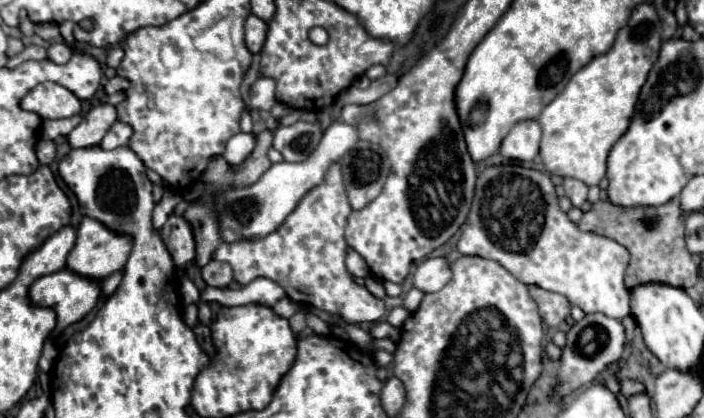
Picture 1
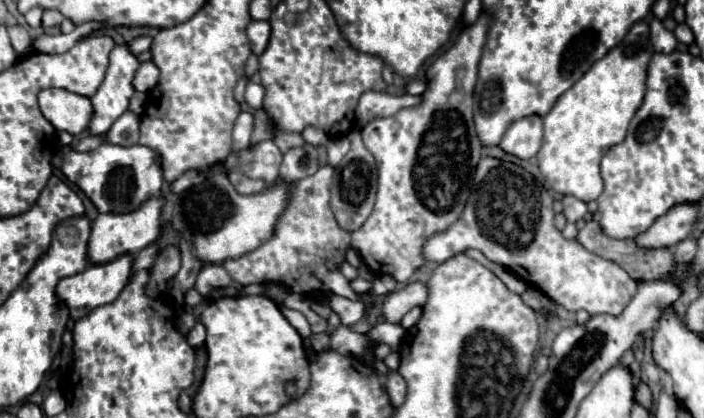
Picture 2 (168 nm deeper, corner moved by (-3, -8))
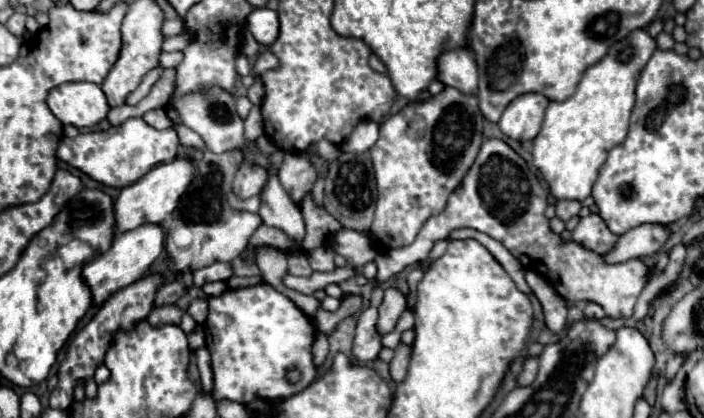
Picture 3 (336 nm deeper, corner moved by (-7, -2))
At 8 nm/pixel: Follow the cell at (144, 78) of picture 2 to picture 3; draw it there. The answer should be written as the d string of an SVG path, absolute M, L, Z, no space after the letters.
M179 51L161 53L161 57L159 57L159 67L163 67L163 69L173 69L175 65L179 65L181 59L183 59L183 55L181 55Z

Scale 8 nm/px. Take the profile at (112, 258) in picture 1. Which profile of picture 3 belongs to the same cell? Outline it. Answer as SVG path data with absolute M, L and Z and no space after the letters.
M173 159L167 165L157 165L151 173L143 175L135 185L123 189L113 205L115 235L131 231L145 223L161 225L167 219L167 215L171 215L173 209L177 207L179 197L185 193L191 179L193 179L193 163L189 159Z

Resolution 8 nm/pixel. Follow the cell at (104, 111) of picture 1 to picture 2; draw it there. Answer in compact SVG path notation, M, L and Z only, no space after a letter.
M125 43L115 45L109 53L109 69L105 73L105 79L97 93L91 97L95 113L89 131L93 135L107 133L113 121L127 111L129 99L135 93L133 77L137 69L139 59L129 51L129 47Z

